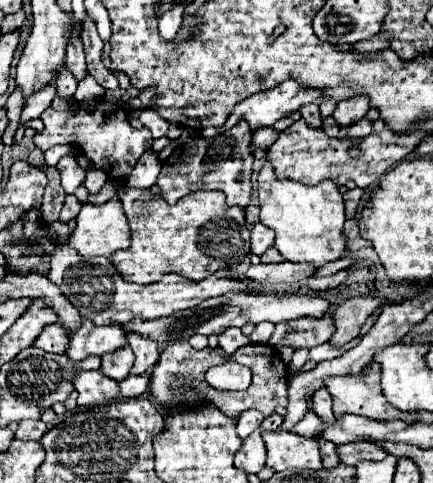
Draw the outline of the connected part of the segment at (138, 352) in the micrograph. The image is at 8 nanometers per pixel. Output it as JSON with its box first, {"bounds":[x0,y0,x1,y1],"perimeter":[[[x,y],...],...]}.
{"bounds":[127,333,159,375],"perimeter":[[[137,333],[127,335],[127,343],[135,353],[135,365],[131,369],[131,375],[143,375],[149,367],[153,367],[159,359],[159,349],[157,343],[151,339],[143,339]]]}

